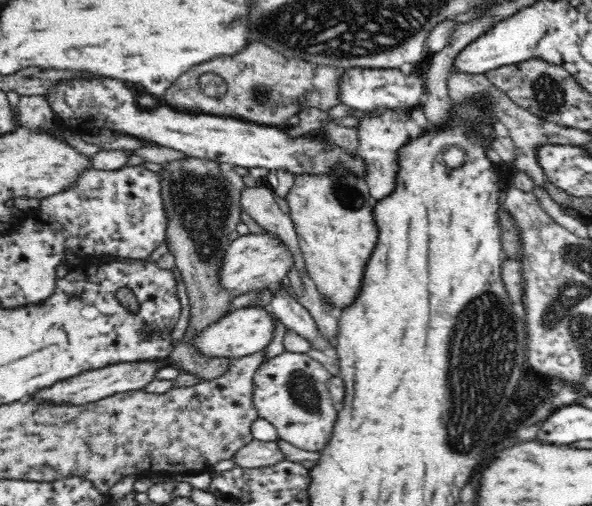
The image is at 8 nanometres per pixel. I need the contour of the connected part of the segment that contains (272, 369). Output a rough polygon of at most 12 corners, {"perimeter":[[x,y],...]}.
{"perimeter":[[305,352],[255,373],[253,406],[278,438],[321,452],[339,411]]}

